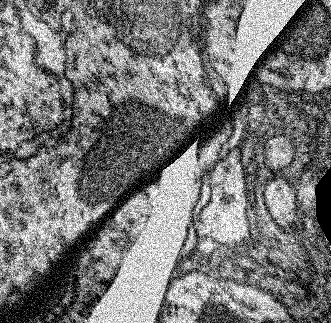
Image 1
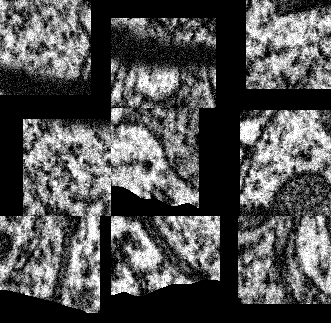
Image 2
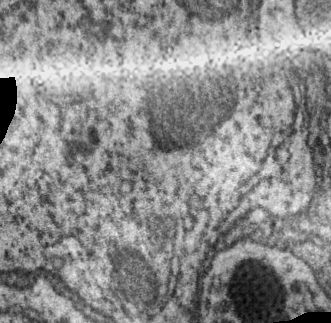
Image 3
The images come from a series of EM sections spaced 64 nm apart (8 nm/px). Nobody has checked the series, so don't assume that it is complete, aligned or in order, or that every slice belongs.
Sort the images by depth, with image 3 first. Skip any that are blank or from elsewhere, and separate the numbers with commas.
3, 1, 2

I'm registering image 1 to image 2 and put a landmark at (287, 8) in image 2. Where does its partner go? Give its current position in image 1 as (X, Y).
(89, 210)

